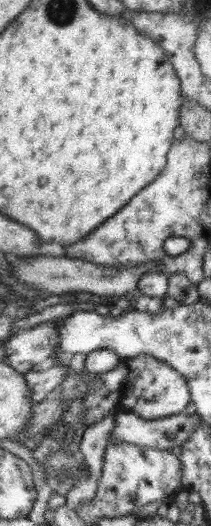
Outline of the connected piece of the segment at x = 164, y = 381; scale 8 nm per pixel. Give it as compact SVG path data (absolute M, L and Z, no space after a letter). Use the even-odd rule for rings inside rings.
M148 355L132 356L121 359L116 368L99 374L86 372L78 373L79 381L86 385L82 397L80 418L85 426L104 418L104 416L120 411L132 411L144 419L157 419L171 414L184 412L190 402L190 391L182 375L170 368L166 363ZM92 377L100 384L94 386Z

